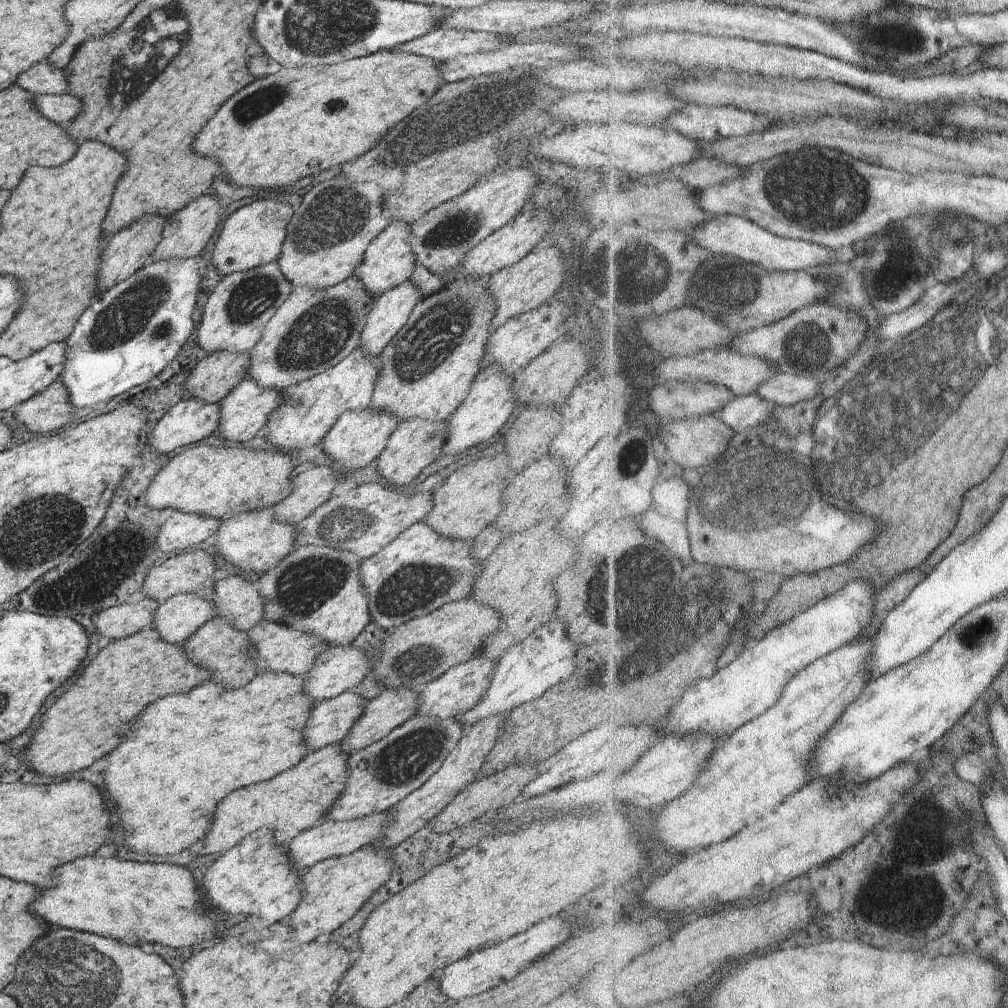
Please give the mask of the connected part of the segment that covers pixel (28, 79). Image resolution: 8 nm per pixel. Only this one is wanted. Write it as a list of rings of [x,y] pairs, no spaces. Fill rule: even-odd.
[[[43,59],[21,73],[14,84],[18,84],[32,96],[62,95],[67,92],[69,86],[64,72],[65,70],[60,71]]]

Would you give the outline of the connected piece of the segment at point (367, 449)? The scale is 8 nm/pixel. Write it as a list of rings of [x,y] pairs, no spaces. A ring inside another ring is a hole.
[[[381,411],[344,412],[322,440],[323,452],[334,461],[334,468],[340,474],[354,473],[368,467],[380,457],[389,437],[397,430],[400,420]]]

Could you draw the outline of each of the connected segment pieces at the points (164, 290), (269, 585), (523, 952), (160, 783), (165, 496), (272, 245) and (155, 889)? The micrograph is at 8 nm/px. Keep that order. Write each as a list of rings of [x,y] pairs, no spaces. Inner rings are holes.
[[[201,256],[163,259],[158,263],[149,262],[121,284],[97,294],[65,341],[65,364],[58,380],[65,384],[74,409],[83,413],[92,411],[99,402],[112,401],[131,388],[149,382],[176,358],[186,339],[196,330],[192,315],[200,291],[198,284],[206,272],[206,260]]]
[[[298,546],[257,583],[263,599],[263,619],[313,635],[318,644],[323,641],[328,648],[350,645],[371,620],[357,574],[360,562],[355,555],[331,547]]]
[[[558,916],[546,918],[540,924],[534,924],[530,930],[526,930],[524,934],[518,934],[502,944],[496,944],[492,948],[484,948],[468,958],[463,958],[460,962],[453,962],[450,966],[446,966],[438,973],[438,984],[440,984],[440,992],[450,1000],[459,1001],[460,999],[478,996],[478,994],[486,992],[494,987],[500,986],[502,983],[511,981],[528,968],[528,964],[532,964],[534,960],[538,960],[540,956],[548,954],[550,950],[554,950],[558,944],[562,944],[568,936],[570,936],[570,928],[562,924],[562,920],[558,920]]]
[[[268,672],[256,674],[253,680],[250,680],[241,688],[226,689],[220,684],[209,680],[188,693],[177,693],[172,694],[172,696],[167,695],[162,700],[159,699],[151,703],[150,706],[147,705],[137,715],[131,727],[121,736],[122,742],[116,746],[116,750],[106,756],[108,766],[104,770],[104,788],[106,788],[106,794],[116,804],[116,812],[118,812],[118,818],[120,818],[122,828],[124,828],[124,842],[126,842],[128,850],[140,852],[140,854],[150,854],[150,856],[178,854],[178,852],[190,848],[202,836],[205,837],[207,830],[211,829],[213,810],[227,795],[240,788],[271,780],[274,776],[297,766],[310,753],[305,748],[305,743],[303,742],[303,730],[305,729],[305,722],[308,721],[309,713],[315,704],[305,696],[303,687],[301,686],[302,681],[302,676],[296,677],[287,673]]]
[[[214,438],[203,440],[166,462],[148,486],[144,505],[220,520],[249,510],[268,509],[291,493],[294,479],[290,473],[298,464],[297,458],[297,454],[280,450],[254,450],[240,443],[220,443]]]
[[[261,194],[260,199],[236,210],[222,230],[218,231],[218,240],[214,246],[212,265],[222,278],[236,272],[245,272],[279,260],[286,230],[293,218],[290,204],[276,200],[274,194]]]
[[[86,856],[60,866],[56,885],[44,889],[28,906],[28,912],[40,916],[50,927],[60,927],[86,931],[102,937],[118,940],[128,946],[139,946],[144,942],[160,942],[170,948],[190,948],[204,940],[216,938],[216,919],[208,916],[206,900],[196,892],[194,878],[190,870],[172,864],[148,864],[118,860],[118,858],[96,858]]]

